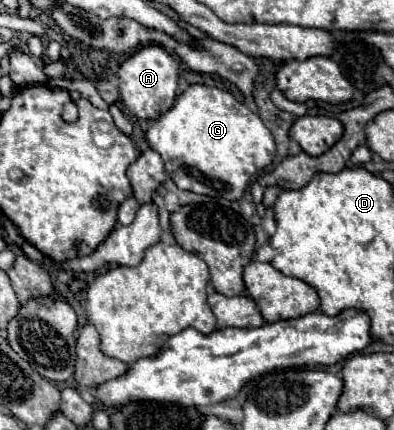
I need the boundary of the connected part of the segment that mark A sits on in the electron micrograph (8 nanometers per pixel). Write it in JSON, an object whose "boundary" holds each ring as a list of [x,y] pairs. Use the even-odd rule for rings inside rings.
{"boundary":[[[149,45],[127,57],[119,71],[117,83],[121,91],[121,99],[131,117],[137,119],[157,119],[165,111],[169,111],[177,97],[177,81],[179,81],[179,61],[161,45]]]}

